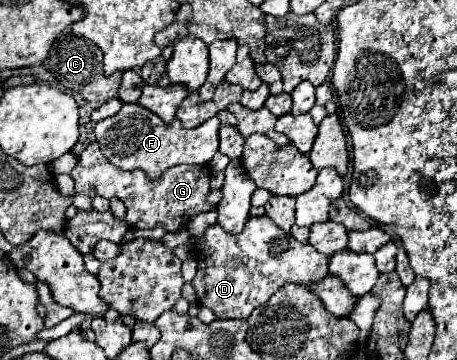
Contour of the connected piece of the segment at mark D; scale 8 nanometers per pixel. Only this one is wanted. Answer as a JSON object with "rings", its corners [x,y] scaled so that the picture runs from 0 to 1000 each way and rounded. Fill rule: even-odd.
{"rings":[[[584,597],[545,603],[523,653],[488,647],[488,636],[475,619],[453,631],[444,658],[422,681],[422,714],[431,725],[431,764],[418,781],[418,792],[427,797],[435,847],[457,853],[475,886],[540,886],[554,853],[580,842],[611,797],[628,786],[650,786],[672,797],[681,781],[694,781],[698,758],[685,758],[689,769],[676,775],[676,742],[698,753],[698,731],[716,731],[716,708],[702,708],[676,675],[654,675],[646,658],[611,636]]]}

